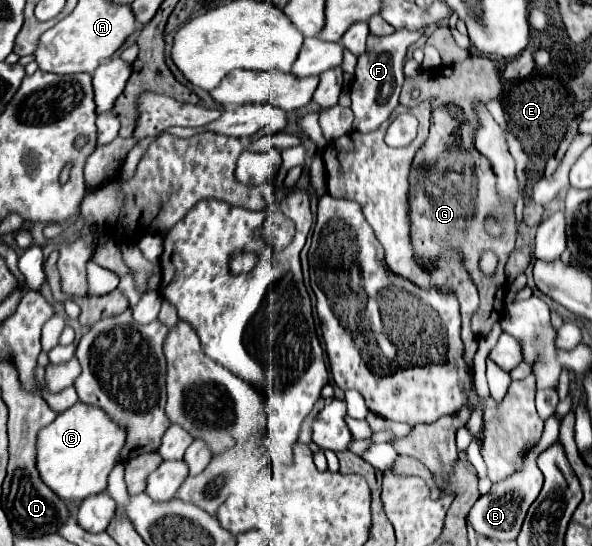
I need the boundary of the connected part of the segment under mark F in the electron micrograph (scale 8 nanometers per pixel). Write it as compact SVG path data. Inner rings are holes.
M406 29L394 31L392 35L386 37L368 37L368 51L358 59L356 75L350 87L350 99L352 99L352 111L354 111L354 129L360 133L370 133L376 131L396 109L398 105L398 95L404 83L402 67L404 67L404 57L406 51L412 43L416 43L422 33L410 33Z

